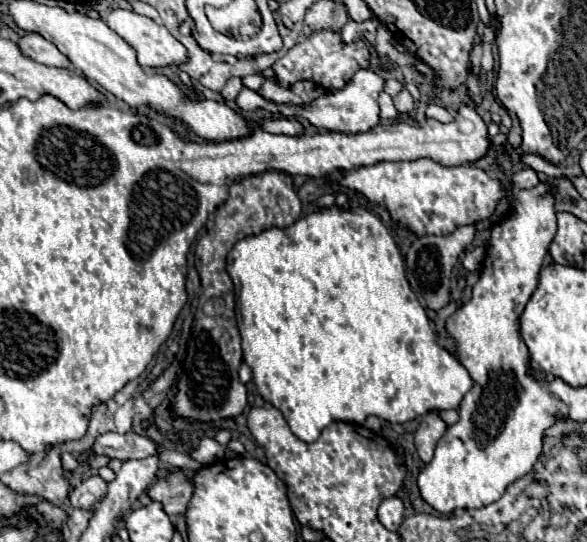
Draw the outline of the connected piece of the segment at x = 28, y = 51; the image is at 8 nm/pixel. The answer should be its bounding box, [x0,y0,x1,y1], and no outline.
[18,33,70,67]

